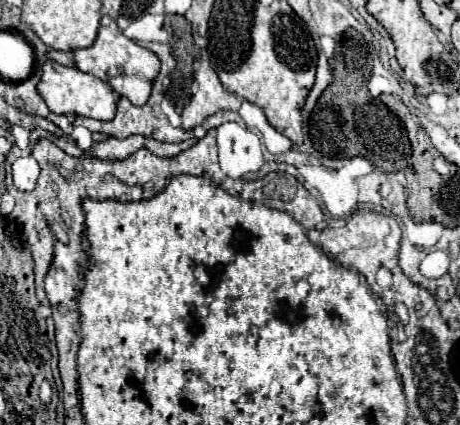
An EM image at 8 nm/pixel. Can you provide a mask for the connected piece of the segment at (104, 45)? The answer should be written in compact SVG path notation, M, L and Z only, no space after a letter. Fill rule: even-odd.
M103 16L101 26L99 26L99 34L97 34L97 40L93 42L93 46L83 48L83 50L75 50L75 66L81 72L89 72L89 74L97 76L99 80L107 82L119 96L127 98L131 104L143 106L149 100L151 86L159 74L161 62L151 50L141 48L133 40L129 40L117 28L117 24L111 16Z

